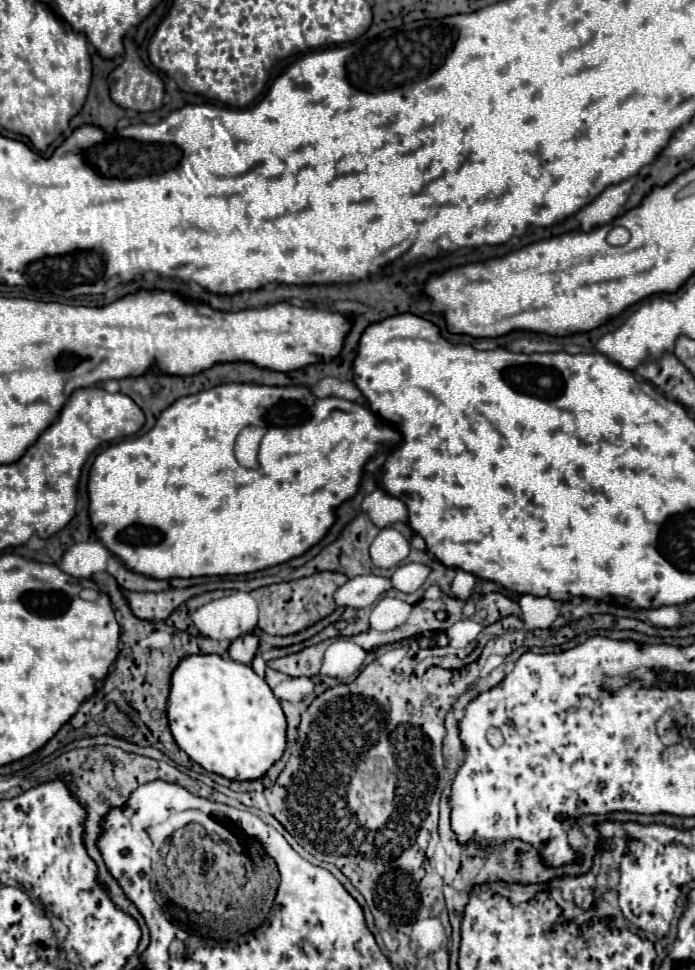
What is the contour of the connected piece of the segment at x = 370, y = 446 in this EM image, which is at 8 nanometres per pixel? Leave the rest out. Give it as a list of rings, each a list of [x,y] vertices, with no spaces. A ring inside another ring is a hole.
[[[220,384],[216,388],[198,392],[194,396],[184,396],[176,400],[170,408],[166,408],[156,426],[138,438],[124,440],[118,444],[108,446],[100,452],[92,464],[90,478],[88,478],[88,494],[90,494],[90,522],[96,536],[108,546],[108,550],[118,556],[126,568],[140,572],[150,578],[190,578],[190,576],[226,576],[226,574],[250,574],[256,570],[264,570],[276,564],[282,564],[290,558],[302,556],[308,548],[318,544],[326,532],[332,528],[336,520],[336,508],[354,498],[360,486],[364,464],[378,454],[386,446],[396,446],[402,442],[402,434],[386,420],[376,416],[366,406],[356,402],[328,396],[318,398],[312,394],[308,386],[260,386],[260,384]],[[248,424],[262,424],[268,432],[262,438],[260,448],[260,466],[256,470],[242,468],[238,462],[232,462],[232,444],[242,428]]]

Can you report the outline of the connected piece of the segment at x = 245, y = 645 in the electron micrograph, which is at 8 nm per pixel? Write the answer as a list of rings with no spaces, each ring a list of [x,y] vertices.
[[[246,634],[246,636],[240,636],[238,640],[232,642],[228,654],[232,660],[236,662],[242,662],[242,664],[250,664],[252,658],[256,656],[258,652],[258,636],[254,634]]]

